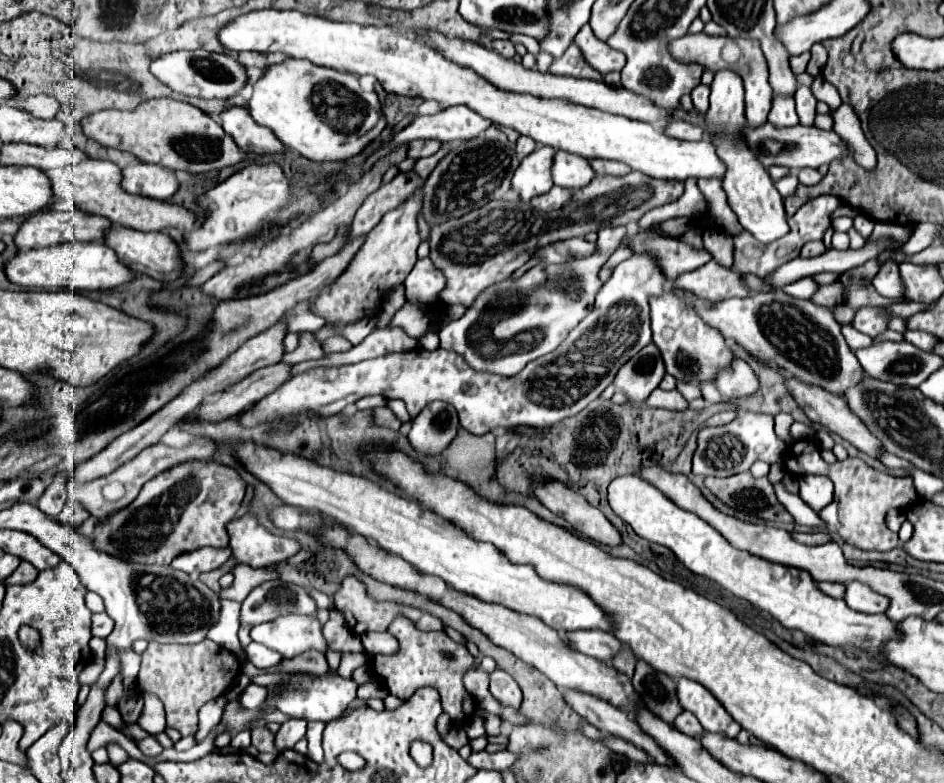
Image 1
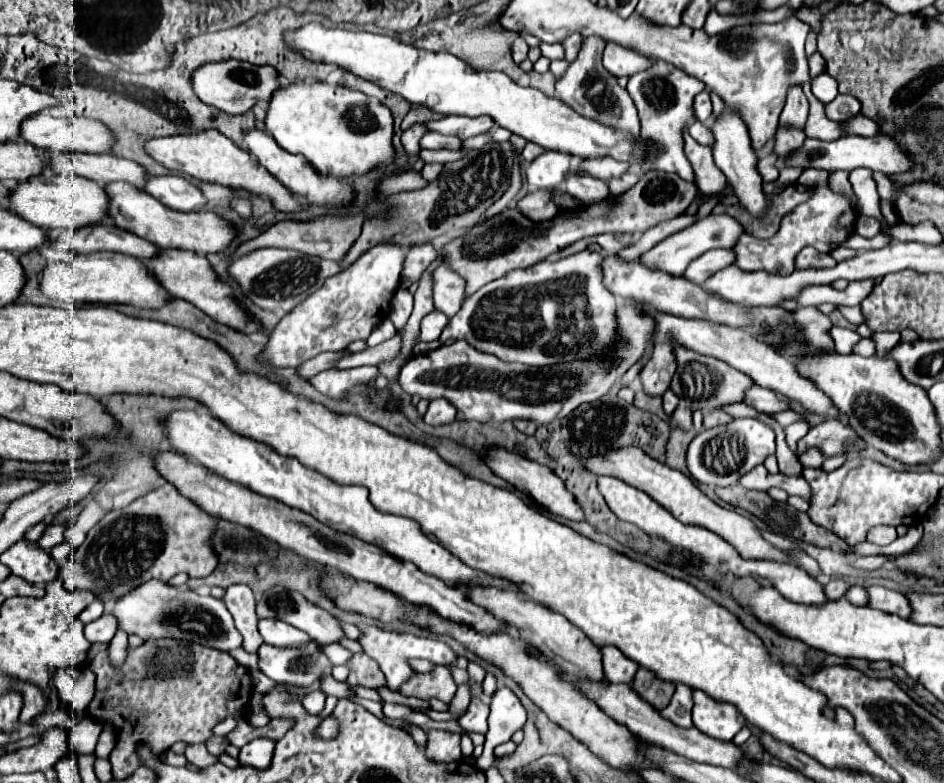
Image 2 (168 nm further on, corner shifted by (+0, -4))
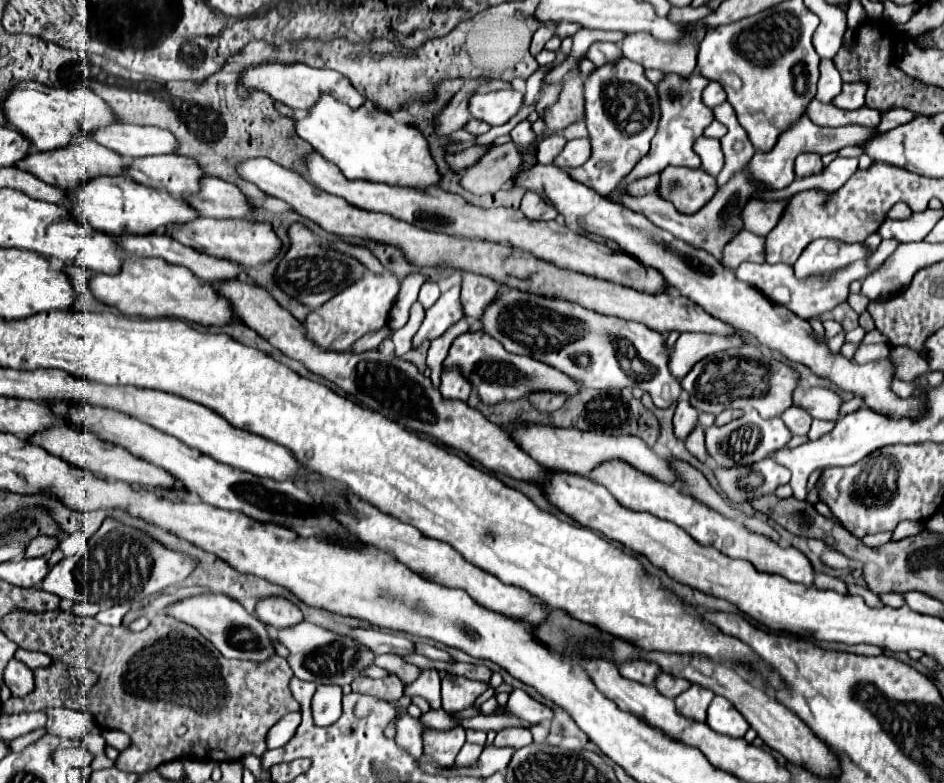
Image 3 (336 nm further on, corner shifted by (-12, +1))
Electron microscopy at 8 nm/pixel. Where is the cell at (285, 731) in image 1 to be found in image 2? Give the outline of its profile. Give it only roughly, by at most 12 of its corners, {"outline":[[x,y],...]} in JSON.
{"outline":[[314,690],[302,700],[308,714],[324,708],[326,694]]}

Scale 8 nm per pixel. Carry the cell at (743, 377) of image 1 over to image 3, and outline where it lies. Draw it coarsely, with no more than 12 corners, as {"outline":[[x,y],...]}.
{"outline":[[802,385],[794,405],[814,419],[840,421],[842,397],[828,387]]}

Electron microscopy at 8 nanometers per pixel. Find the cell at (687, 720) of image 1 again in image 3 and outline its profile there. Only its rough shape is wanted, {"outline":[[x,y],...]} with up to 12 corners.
{"outline":[[692,685],[674,703],[682,715],[706,721],[712,691]]}

